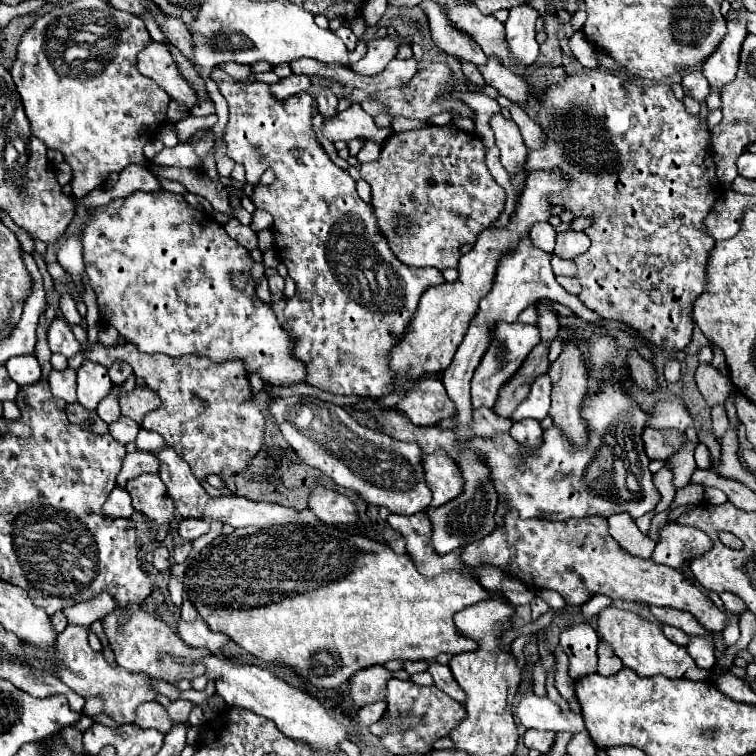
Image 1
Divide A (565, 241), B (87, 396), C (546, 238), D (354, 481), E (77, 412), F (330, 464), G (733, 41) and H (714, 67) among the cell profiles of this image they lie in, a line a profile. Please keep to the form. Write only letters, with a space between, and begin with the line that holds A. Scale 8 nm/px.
A
B
C
D F
E
G H

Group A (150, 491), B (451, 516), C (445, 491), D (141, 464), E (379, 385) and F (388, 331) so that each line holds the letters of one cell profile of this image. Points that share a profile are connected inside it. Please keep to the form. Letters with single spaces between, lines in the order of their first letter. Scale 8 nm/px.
A
B
C
D
E F

